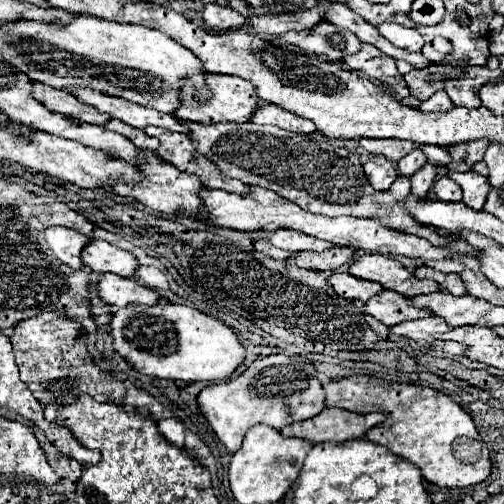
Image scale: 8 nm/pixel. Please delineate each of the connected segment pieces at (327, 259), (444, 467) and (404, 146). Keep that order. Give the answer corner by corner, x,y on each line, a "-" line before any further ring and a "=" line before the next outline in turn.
333,246
325,252
297,252
295,254
295,264
299,268
311,268
311,270
333,270
339,268
345,262
351,262
355,258
355,250
353,248
341,248
341,246
=
349,376
349,378
337,378
331,382
323,382
325,388
325,408
345,408
351,412
383,412
387,416
385,422
373,426
365,440
377,442
397,456
409,460
415,464
423,478
443,486
443,488
465,488
483,482
491,474
491,460
489,460
489,448
479,438
479,432
471,420
471,416
447,394
433,390
429,386
415,386
415,384
377,384
371,376
=
363,138
361,144
367,152
385,156
391,162
399,162
409,150
415,148
413,142
405,142
405,140
369,140
369,138

